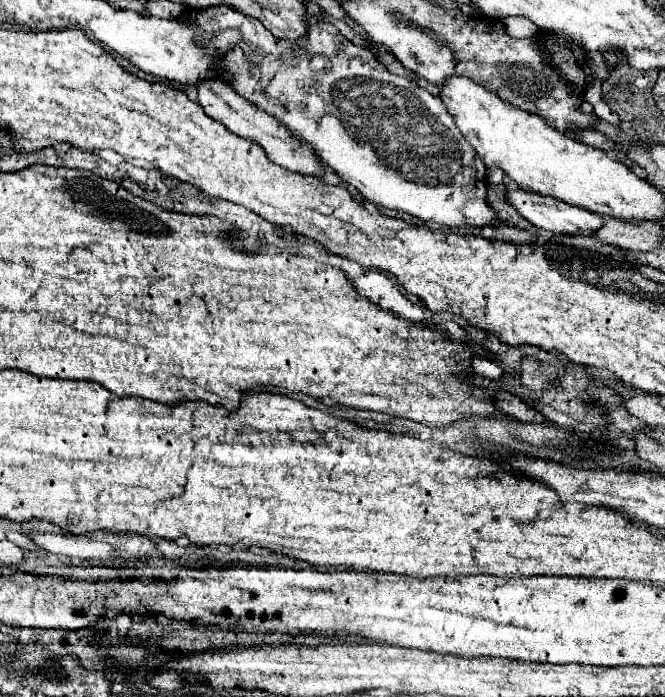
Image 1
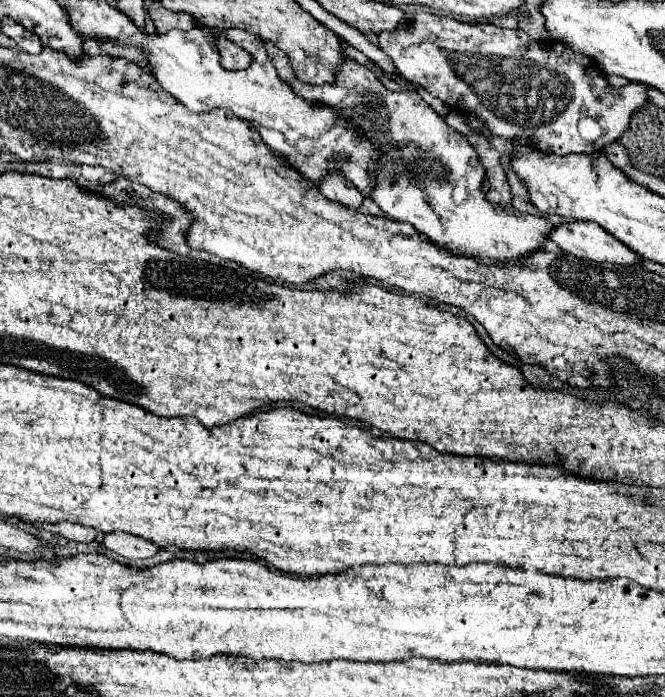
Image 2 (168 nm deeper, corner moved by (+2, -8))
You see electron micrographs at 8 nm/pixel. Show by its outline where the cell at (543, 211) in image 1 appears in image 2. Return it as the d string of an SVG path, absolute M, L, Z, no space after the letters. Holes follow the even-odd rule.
M571 221L559 225L551 233L551 241L557 243L565 253L579 259L623 267L641 263L641 257L633 249L629 249L619 239L613 239L613 235L609 235L603 227L597 227L597 223Z

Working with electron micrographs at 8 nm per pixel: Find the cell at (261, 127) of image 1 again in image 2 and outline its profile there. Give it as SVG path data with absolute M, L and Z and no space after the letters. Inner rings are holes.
M327 175L317 189L331 201L337 201L349 209L359 209L363 203L363 195L343 177L343 175Z

